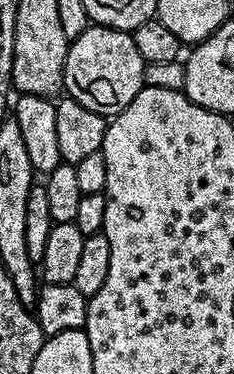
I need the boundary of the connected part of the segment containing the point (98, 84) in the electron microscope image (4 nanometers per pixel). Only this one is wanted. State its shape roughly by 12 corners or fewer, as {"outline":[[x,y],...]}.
{"outline":[[88,29],[67,56],[67,94],[120,114],[145,84],[130,33]]}

